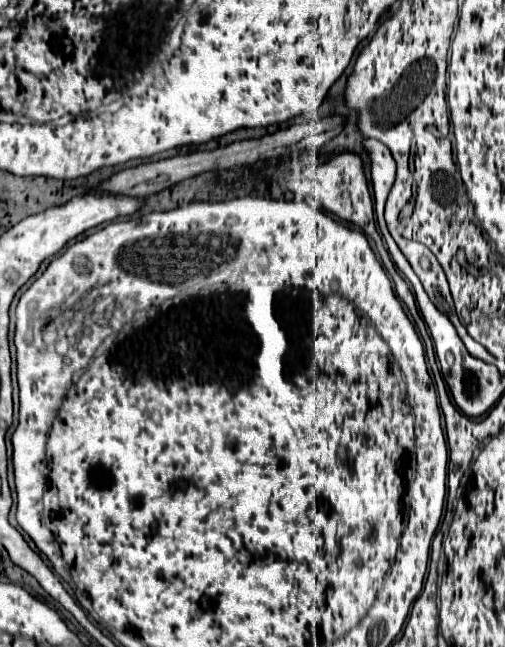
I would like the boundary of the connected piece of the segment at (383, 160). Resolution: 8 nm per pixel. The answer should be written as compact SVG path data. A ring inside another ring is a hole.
M365 140L363 146L369 152L371 158L371 180L373 180L373 192L375 192L375 212L381 214L385 208L385 200L389 196L389 190L395 182L395 160L385 144L379 140Z

